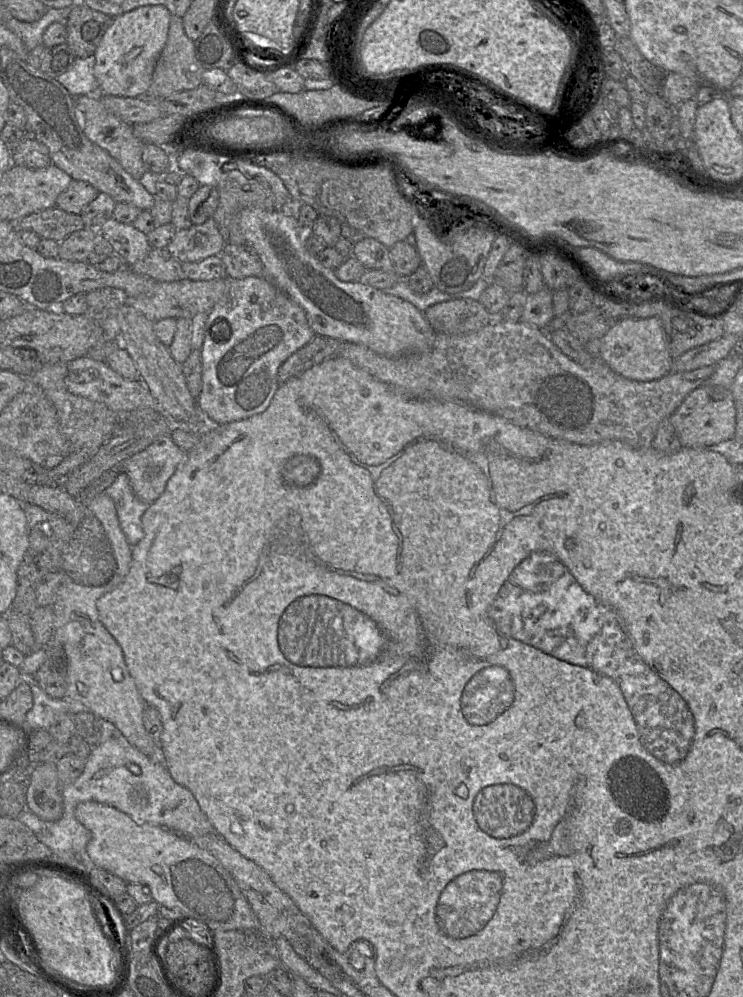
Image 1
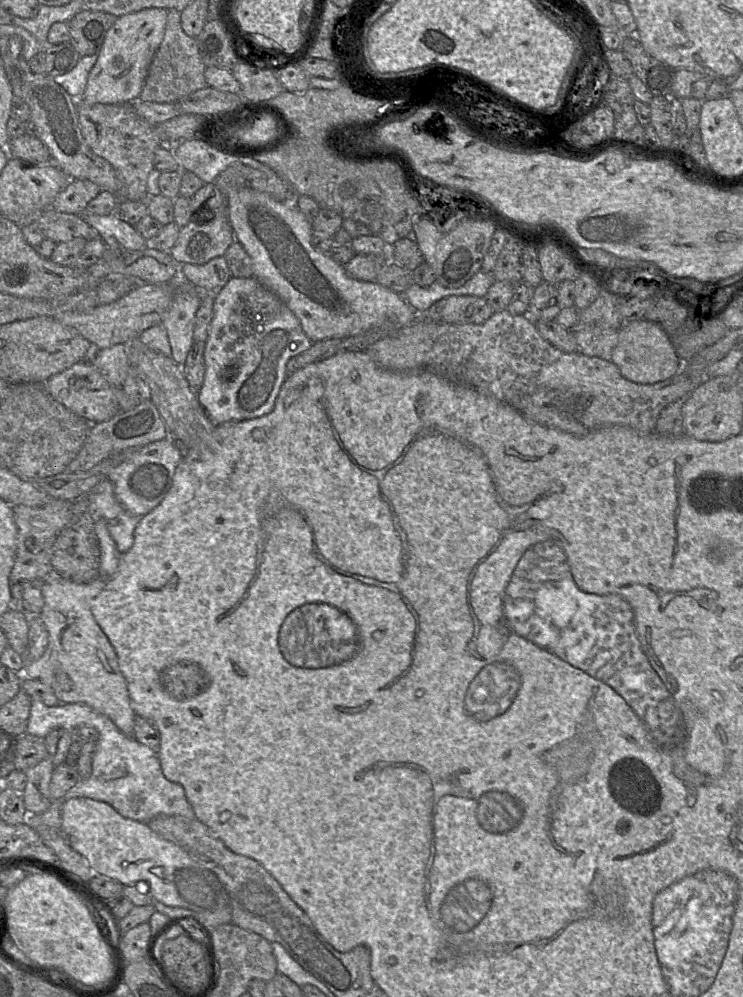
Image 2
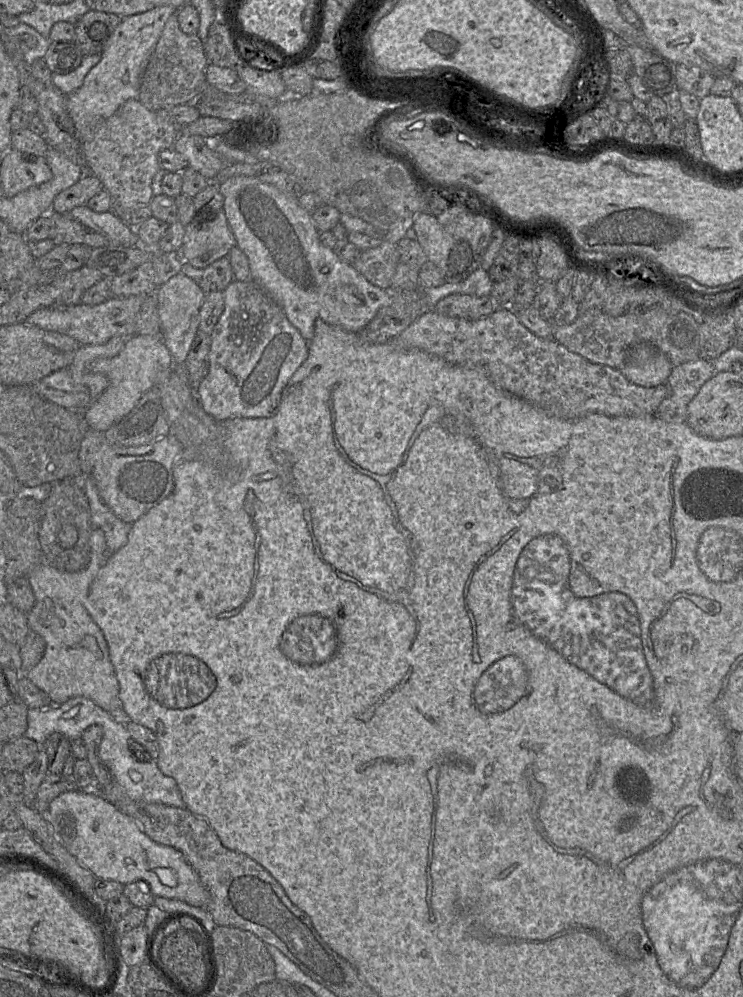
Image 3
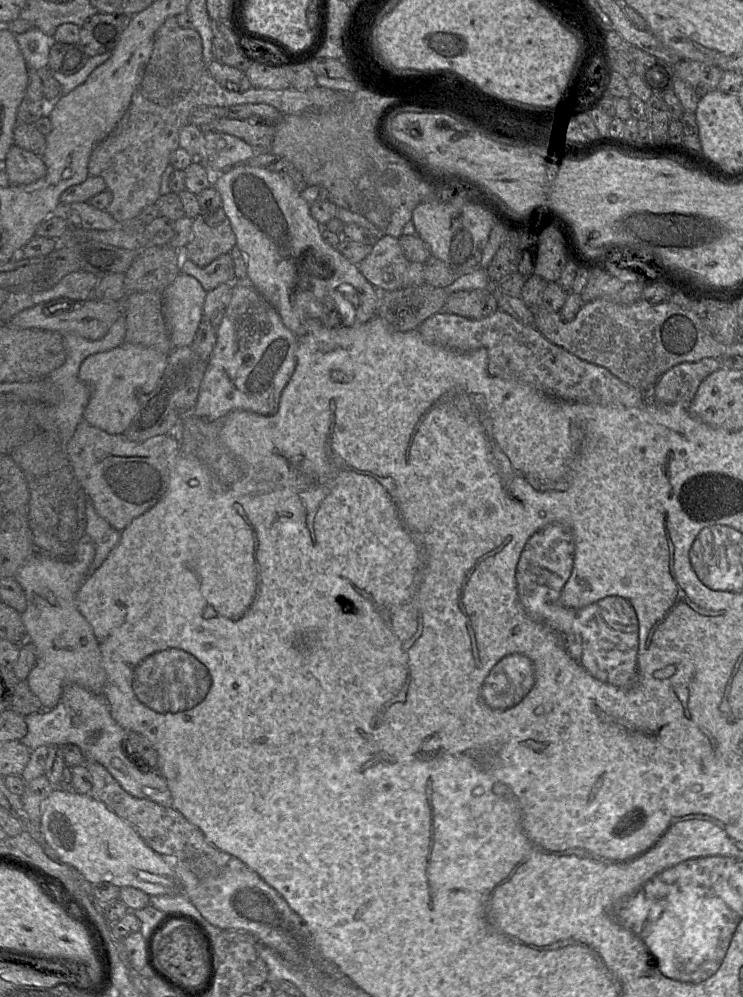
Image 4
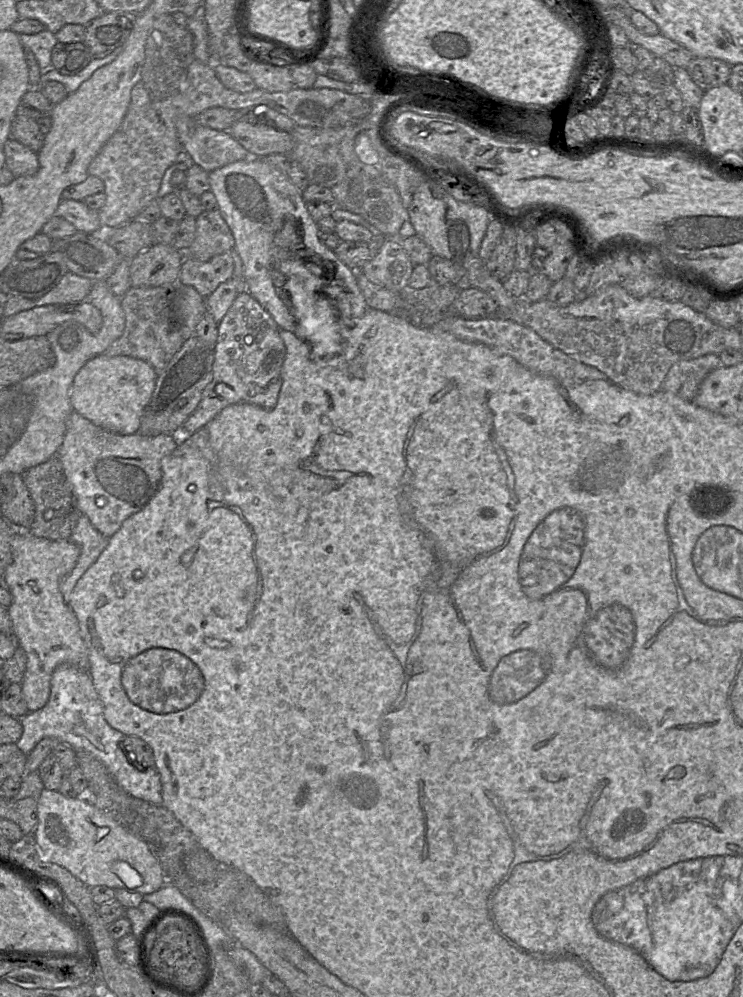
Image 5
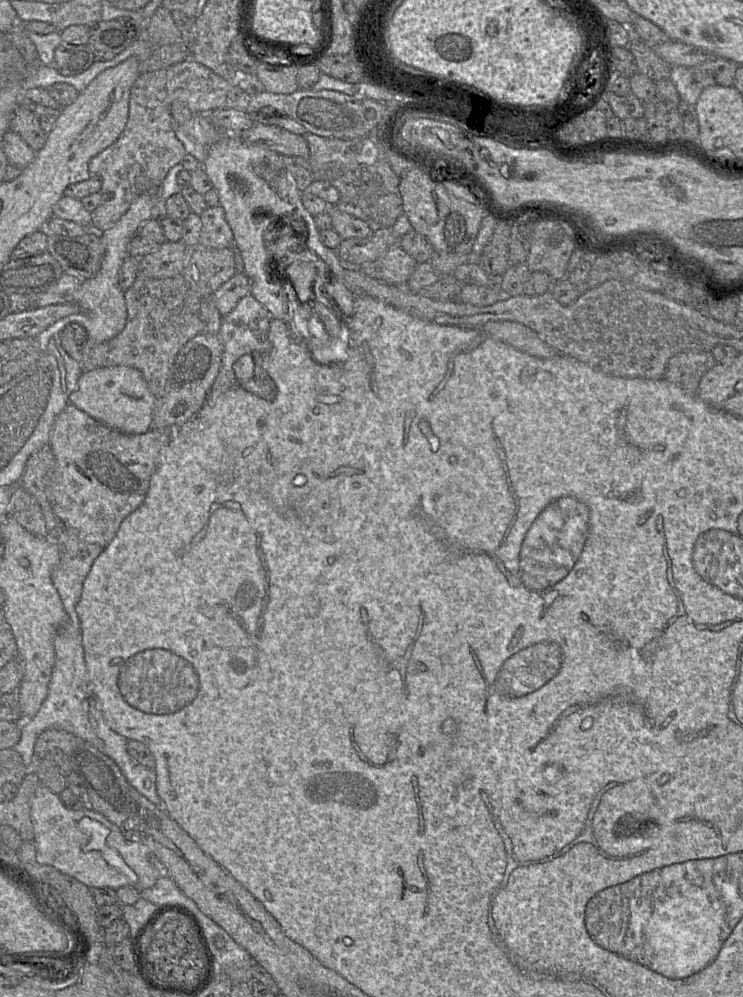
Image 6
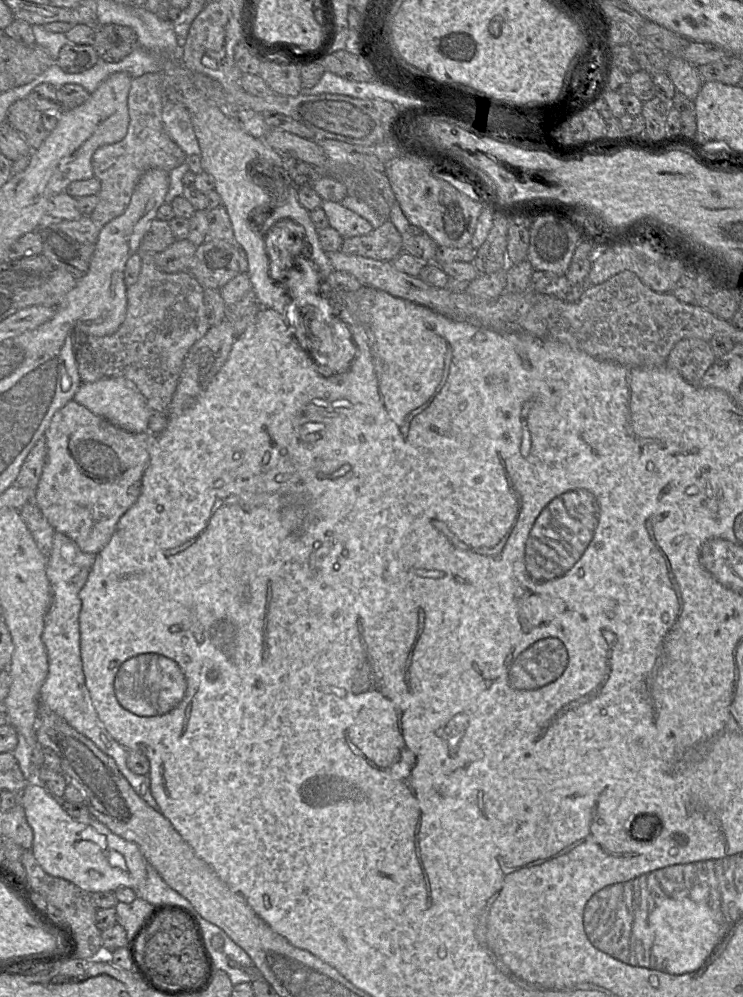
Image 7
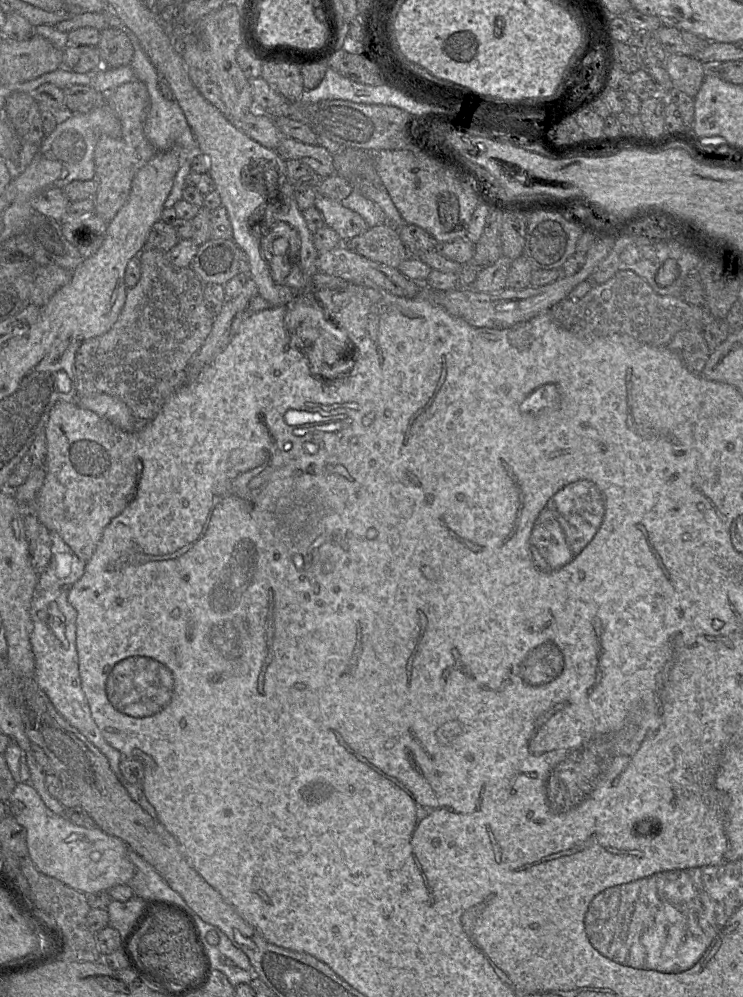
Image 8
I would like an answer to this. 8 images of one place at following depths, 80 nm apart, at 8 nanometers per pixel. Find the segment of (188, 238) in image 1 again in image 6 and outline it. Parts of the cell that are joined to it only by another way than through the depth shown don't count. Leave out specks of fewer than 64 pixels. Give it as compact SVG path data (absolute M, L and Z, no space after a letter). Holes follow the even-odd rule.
M220 204L216 207L206 208L200 218L202 230L199 247L223 249L234 246L234 235L226 221L224 209Z

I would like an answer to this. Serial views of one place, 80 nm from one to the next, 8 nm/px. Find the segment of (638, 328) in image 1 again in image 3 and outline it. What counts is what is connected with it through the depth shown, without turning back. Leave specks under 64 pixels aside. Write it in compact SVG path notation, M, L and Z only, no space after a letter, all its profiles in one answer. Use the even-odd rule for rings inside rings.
M649 343L632 345L627 352L622 374L632 383L656 387L666 383L673 364L665 354Z

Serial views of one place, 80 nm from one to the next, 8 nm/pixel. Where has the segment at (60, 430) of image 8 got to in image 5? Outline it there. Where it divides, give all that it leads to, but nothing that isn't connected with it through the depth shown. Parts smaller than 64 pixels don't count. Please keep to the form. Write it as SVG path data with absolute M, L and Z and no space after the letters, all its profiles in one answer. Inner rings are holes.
M73 411L66 422L66 432L56 456L61 460L72 486L78 511L86 515L91 524L106 538L118 532L122 523L140 511L157 492L162 477L162 460L177 447L180 434L118 434L95 425Z

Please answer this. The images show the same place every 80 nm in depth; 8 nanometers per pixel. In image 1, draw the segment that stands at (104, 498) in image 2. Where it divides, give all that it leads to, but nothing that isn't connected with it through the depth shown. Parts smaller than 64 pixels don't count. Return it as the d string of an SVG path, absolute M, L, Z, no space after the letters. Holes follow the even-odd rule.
M125 472L117 476L105 493L113 500L120 527L129 545L134 547L144 536L142 516L150 504L135 495Z

